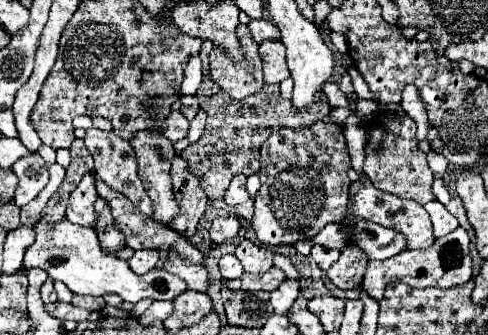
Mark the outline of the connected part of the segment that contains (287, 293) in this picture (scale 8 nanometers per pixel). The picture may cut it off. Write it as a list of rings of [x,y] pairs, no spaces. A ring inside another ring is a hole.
[[[283,280],[283,284],[271,292],[271,304],[277,314],[287,314],[293,306],[295,298],[299,294],[299,282],[297,280]]]

